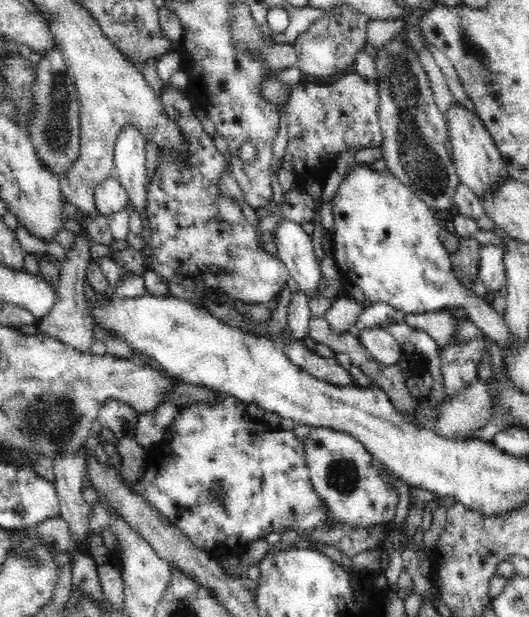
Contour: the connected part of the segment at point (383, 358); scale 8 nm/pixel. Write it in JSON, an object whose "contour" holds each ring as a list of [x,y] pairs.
{"contour":[[[367,327],[358,333],[358,338],[373,358],[384,367],[399,365],[404,351],[395,338],[380,327]]]}

